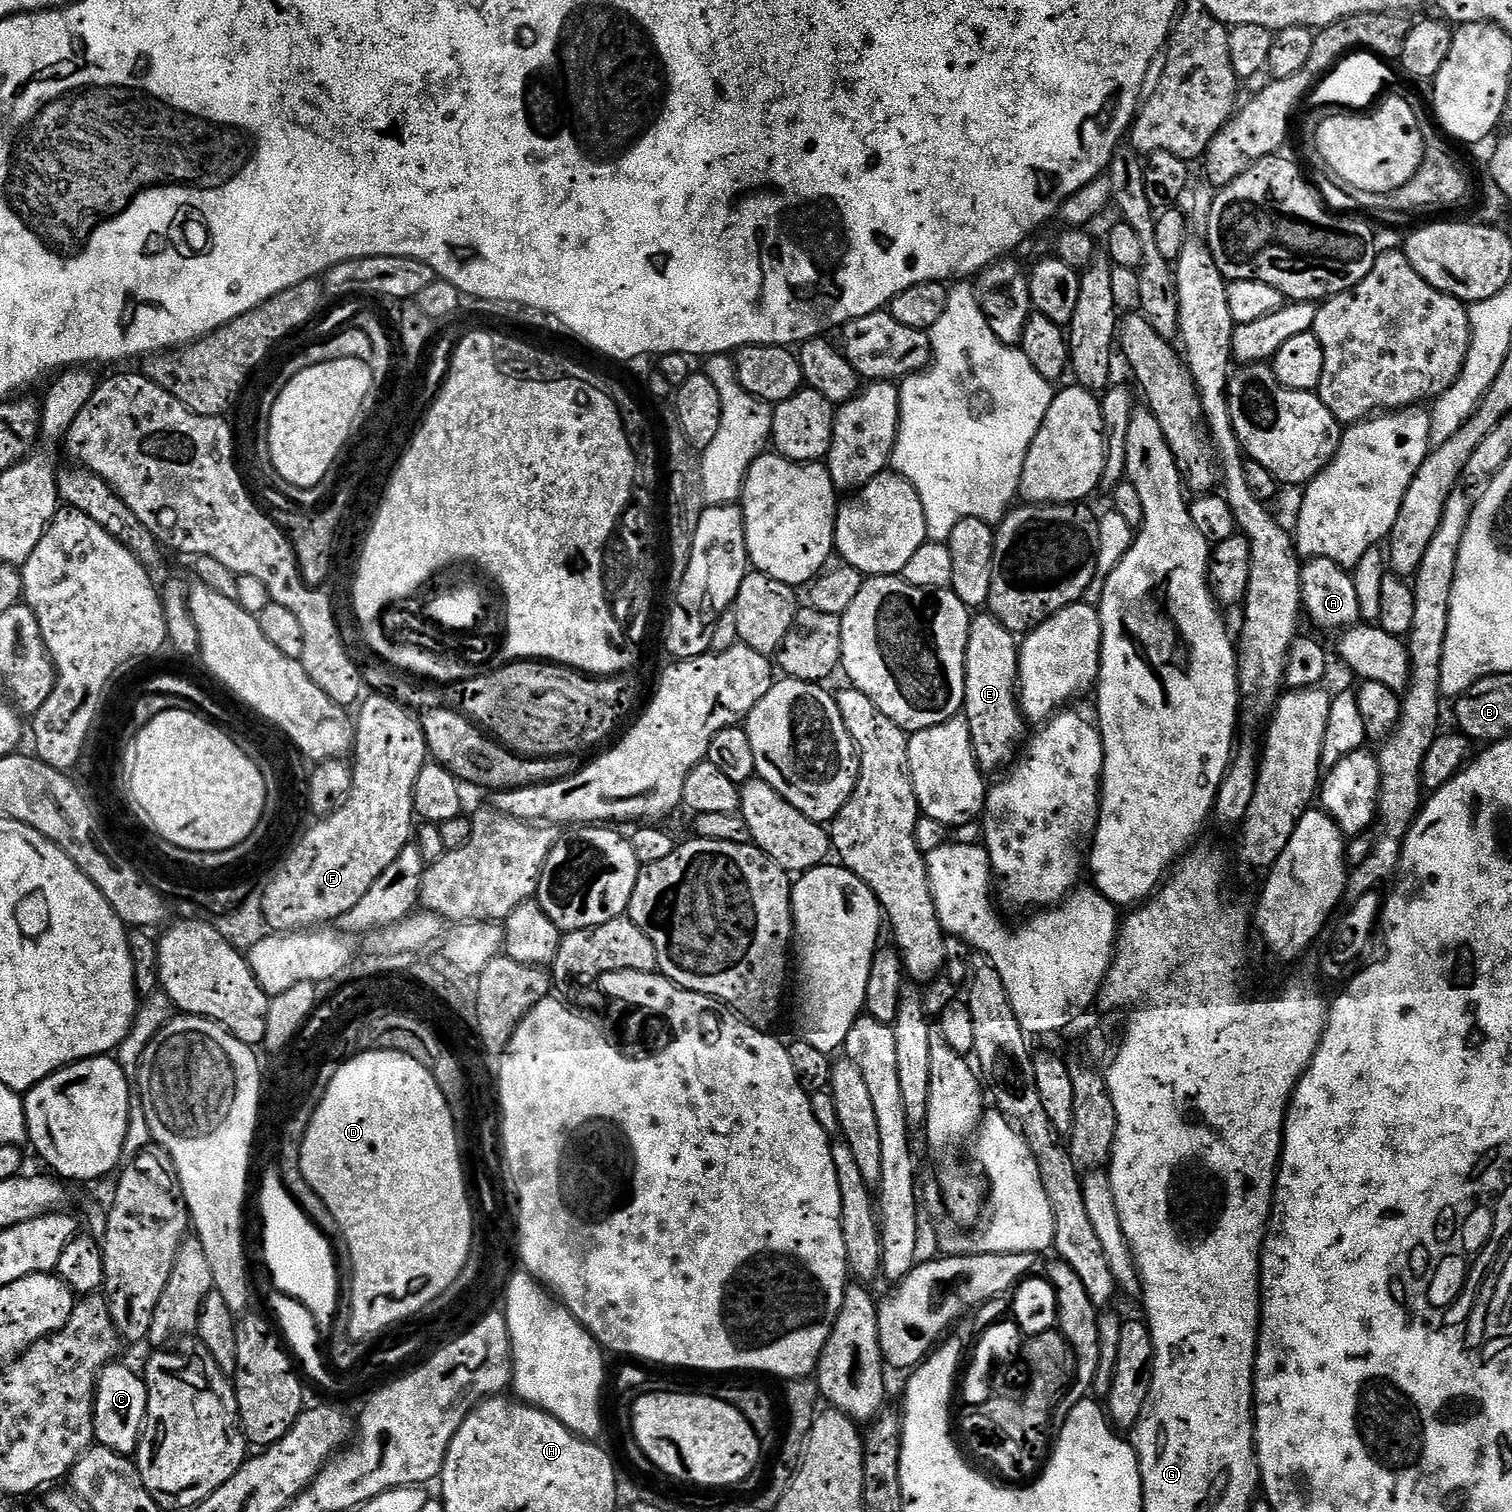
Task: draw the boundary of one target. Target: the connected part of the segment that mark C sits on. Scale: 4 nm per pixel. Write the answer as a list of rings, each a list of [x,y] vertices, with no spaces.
[[[113,1362],[101,1371],[96,1382],[96,1405],[94,1406],[94,1440],[101,1448],[109,1448],[120,1456],[135,1457],[136,1447],[140,1444],[140,1433],[144,1431],[144,1419],[148,1413],[148,1387],[144,1385],[139,1371],[131,1372],[121,1362]]]

